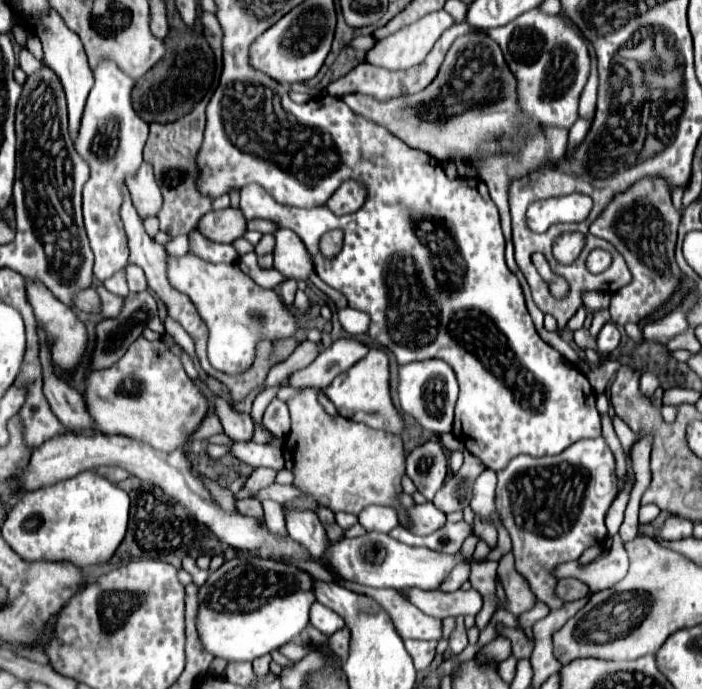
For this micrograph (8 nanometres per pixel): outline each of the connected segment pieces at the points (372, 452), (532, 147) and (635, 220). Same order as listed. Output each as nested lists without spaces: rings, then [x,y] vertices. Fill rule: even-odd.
[[[305,387],[295,397],[287,401],[289,413],[291,413],[291,433],[285,439],[283,455],[285,455],[285,469],[293,471],[295,485],[307,493],[305,499],[295,499],[293,503],[287,503],[291,507],[309,507],[317,509],[317,505],[325,505],[331,511],[349,511],[359,513],[367,505],[389,505],[395,507],[401,519],[401,511],[405,511],[397,501],[395,495],[401,493],[401,475],[405,473],[405,453],[403,443],[399,435],[371,429],[363,423],[336,415],[332,417],[325,413],[323,405],[317,399],[317,387]]]
[[[471,31],[451,45],[445,63],[441,65],[441,73],[425,91],[405,99],[393,99],[389,103],[377,103],[373,97],[361,93],[345,95],[343,101],[355,113],[387,127],[409,147],[421,149],[439,161],[449,161],[455,155],[461,155],[465,161],[471,159],[477,177],[485,181],[489,195],[499,209],[505,239],[512,239],[511,215],[507,203],[509,183],[513,179],[525,177],[545,161],[559,161],[569,141],[569,131],[563,127],[525,125],[525,119],[517,107],[517,79],[509,69],[499,45],[483,31]],[[503,135],[511,141],[511,151],[485,151],[483,157],[483,151],[479,149],[481,143],[489,143],[489,139],[497,141],[497,137],[503,139]]]
[[[643,177],[625,191],[617,193],[603,213],[591,223],[589,233],[617,247],[623,255],[633,279],[617,295],[611,297],[611,321],[615,325],[639,323],[651,311],[661,307],[679,283],[679,267],[675,263],[675,241],[681,213],[671,203],[669,181],[665,177]]]

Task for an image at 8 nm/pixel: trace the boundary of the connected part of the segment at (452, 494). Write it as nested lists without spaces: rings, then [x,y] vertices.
[[[463,451],[463,455],[465,455],[465,463],[459,469],[459,473],[453,479],[449,479],[449,483],[445,483],[433,499],[433,503],[443,513],[453,513],[453,511],[465,509],[469,505],[473,481],[485,469],[485,465],[479,459],[473,459],[473,455],[469,451]]]

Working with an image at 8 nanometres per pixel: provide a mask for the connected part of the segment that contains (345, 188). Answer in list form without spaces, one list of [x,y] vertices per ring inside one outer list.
[[[347,179],[341,183],[341,187],[331,195],[327,207],[335,213],[335,215],[345,215],[345,213],[353,213],[357,209],[361,209],[361,205],[365,203],[365,193],[367,187],[357,181],[357,179]]]

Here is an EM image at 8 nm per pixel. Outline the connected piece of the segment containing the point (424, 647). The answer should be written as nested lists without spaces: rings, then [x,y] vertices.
[[[413,639],[405,641],[405,649],[413,657],[417,671],[425,671],[431,665],[435,657],[435,647],[437,647],[435,641],[413,641]]]

